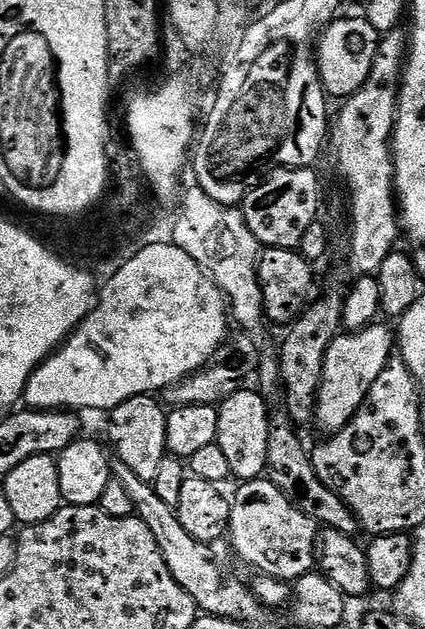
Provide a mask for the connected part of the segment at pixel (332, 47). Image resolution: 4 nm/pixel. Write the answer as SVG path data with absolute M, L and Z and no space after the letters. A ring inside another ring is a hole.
M338 16L326 29L322 29L315 42L317 58L317 74L321 77L321 85L330 98L344 99L355 95L363 83L369 81L371 67L375 63L375 55L379 51L379 43L383 36L375 27L371 27L368 16Z

